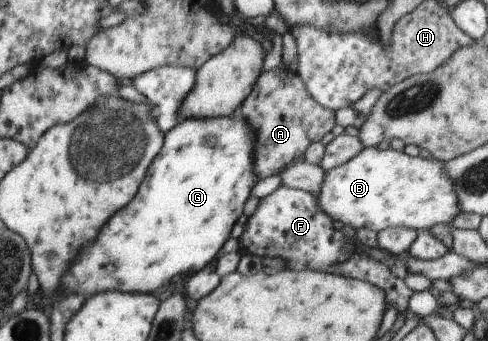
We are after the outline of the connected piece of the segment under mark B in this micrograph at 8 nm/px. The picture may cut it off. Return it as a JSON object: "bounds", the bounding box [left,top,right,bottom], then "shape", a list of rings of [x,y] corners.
{"bounds":[317,147,461,233],"shape":[[[376,147],[362,148],[344,165],[325,172],[325,178],[317,195],[319,208],[322,208],[334,221],[342,221],[356,230],[362,227],[377,233],[386,228],[405,227],[429,230],[438,224],[451,224],[461,212],[455,183],[445,170],[442,160],[410,156],[393,148],[382,150]]]}

